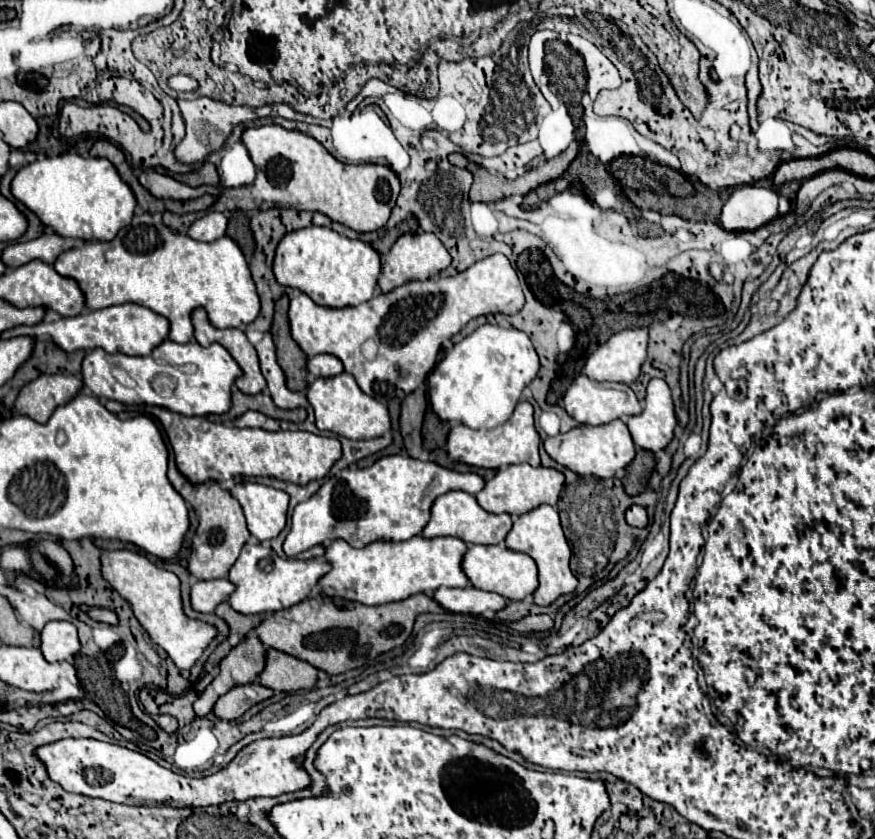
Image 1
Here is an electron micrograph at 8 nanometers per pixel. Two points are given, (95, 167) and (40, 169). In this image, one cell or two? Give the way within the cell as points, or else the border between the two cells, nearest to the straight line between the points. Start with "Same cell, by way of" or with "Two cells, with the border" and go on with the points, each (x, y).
Same cell, by way of (68, 168)

